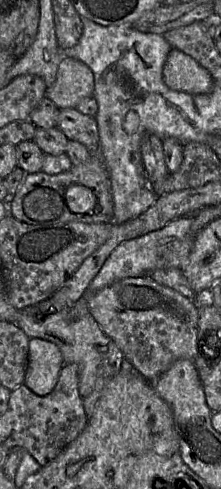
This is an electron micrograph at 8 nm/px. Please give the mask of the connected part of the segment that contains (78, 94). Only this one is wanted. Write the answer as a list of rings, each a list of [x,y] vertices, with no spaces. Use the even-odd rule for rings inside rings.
[[[63,57],[59,63],[56,80],[47,88],[45,97],[59,109],[76,108],[79,102],[93,96],[94,75],[82,61]]]

